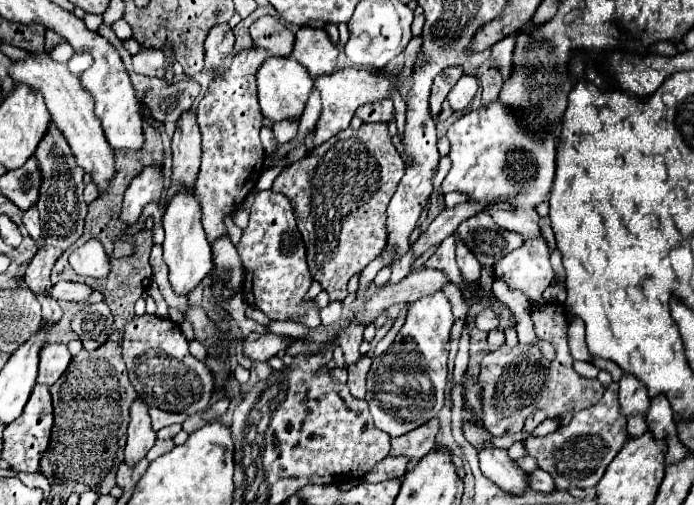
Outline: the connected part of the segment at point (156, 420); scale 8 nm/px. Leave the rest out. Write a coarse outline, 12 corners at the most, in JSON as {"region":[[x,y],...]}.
{"region":[[150,409],[152,429],[160,431],[172,423],[184,423],[178,413]]}

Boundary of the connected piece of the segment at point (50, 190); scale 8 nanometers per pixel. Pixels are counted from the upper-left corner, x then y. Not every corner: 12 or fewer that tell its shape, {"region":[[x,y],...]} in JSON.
{"region":[[52,121],[36,147],[42,247],[24,273],[60,321],[50,271],[84,229],[84,169]]}

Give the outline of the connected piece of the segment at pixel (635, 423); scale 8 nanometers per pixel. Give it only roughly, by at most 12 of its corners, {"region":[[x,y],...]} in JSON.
{"region":[[630,415],[628,435],[648,431],[644,415]]}

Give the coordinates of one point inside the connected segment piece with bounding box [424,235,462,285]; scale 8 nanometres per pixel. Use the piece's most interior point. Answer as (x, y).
(444, 257)

